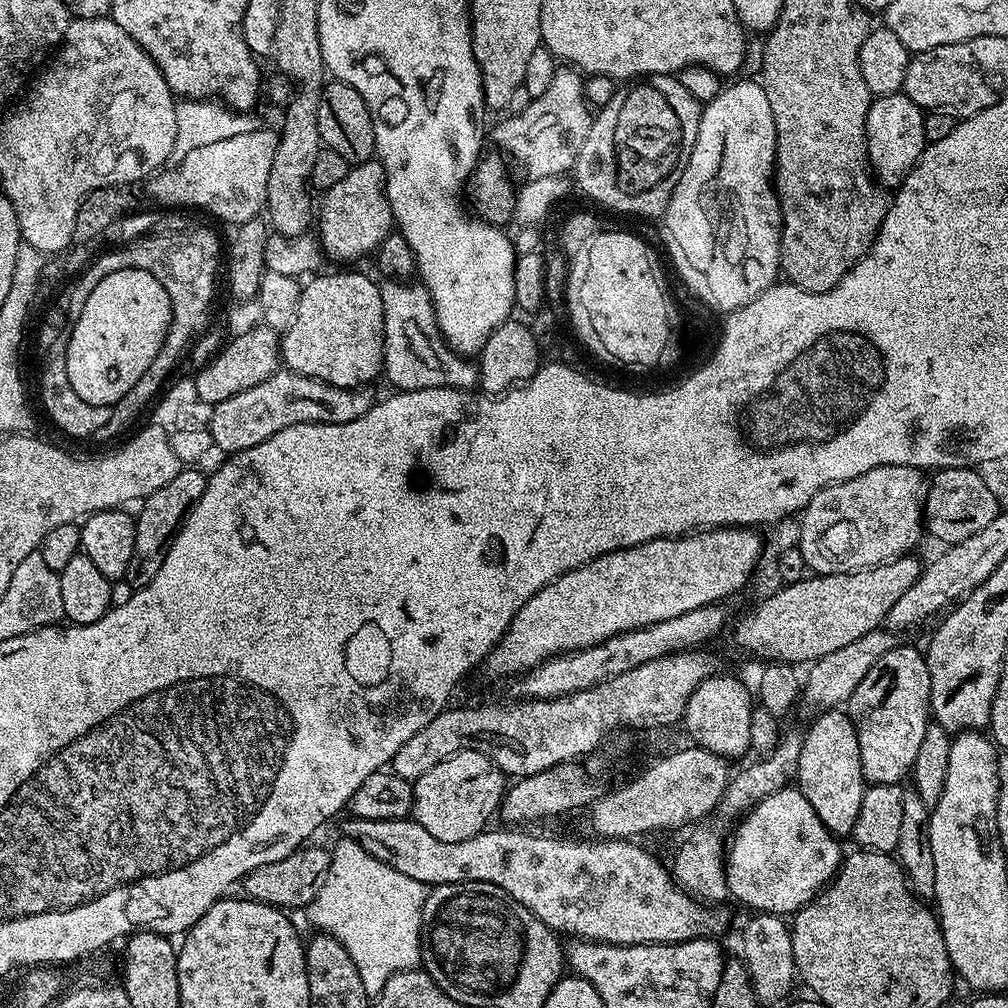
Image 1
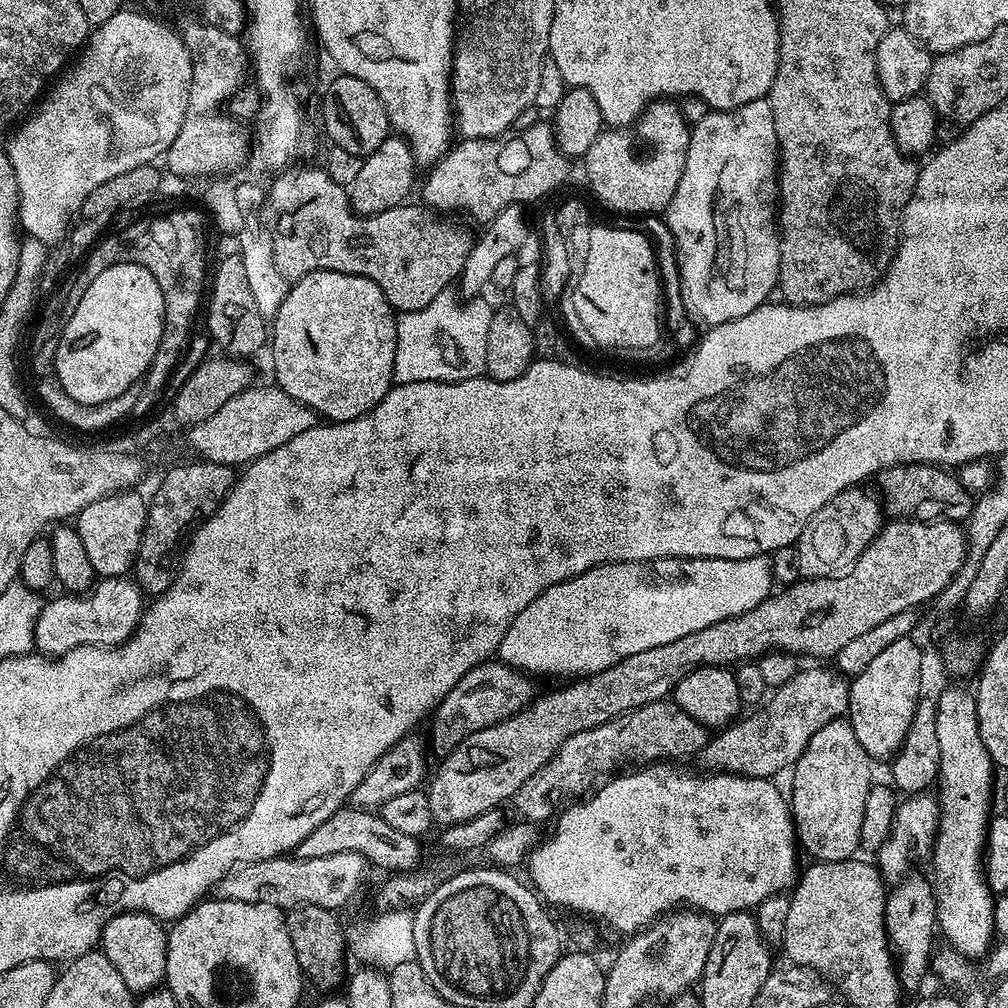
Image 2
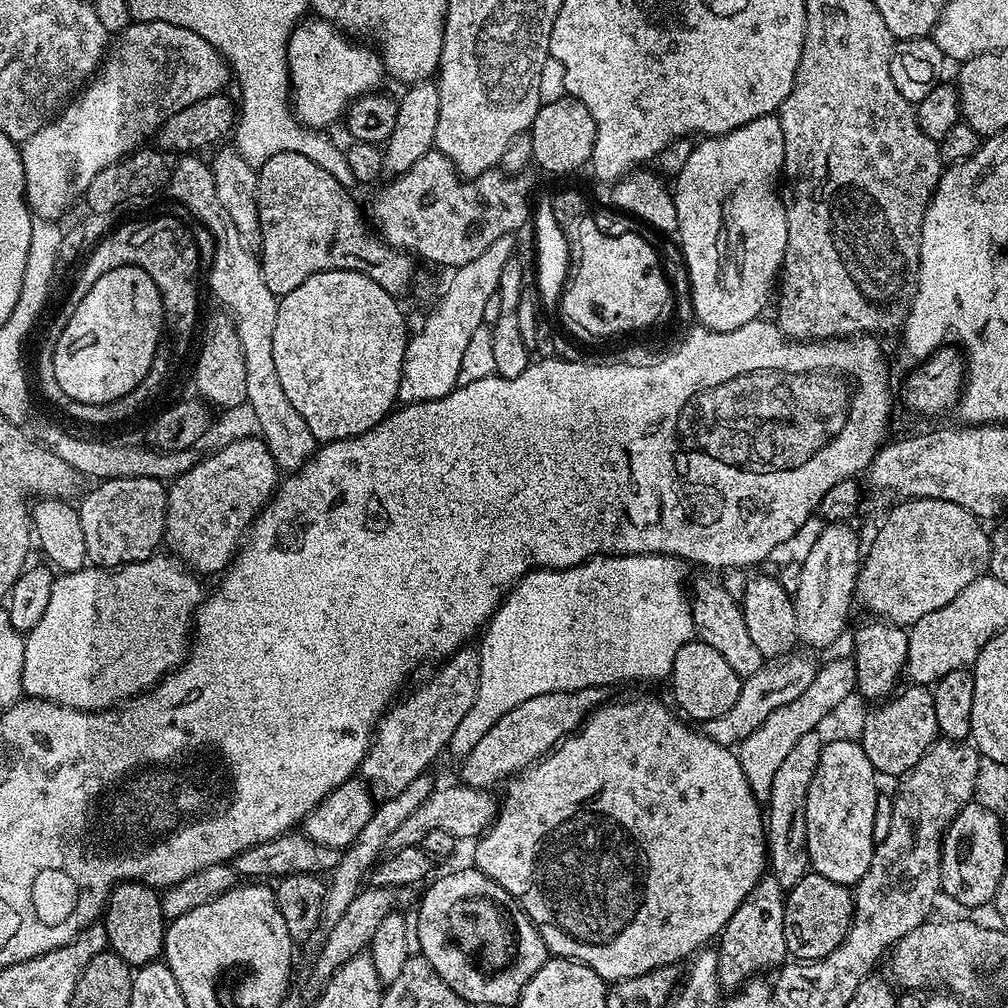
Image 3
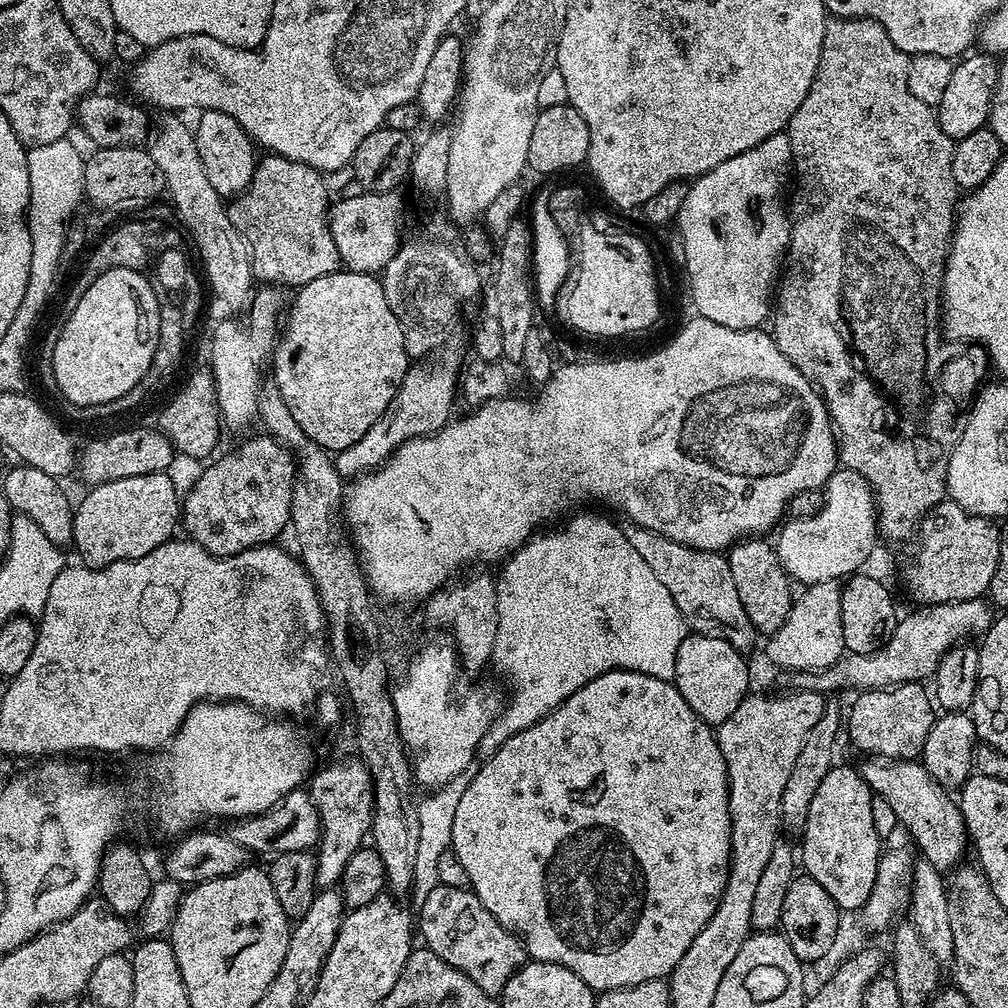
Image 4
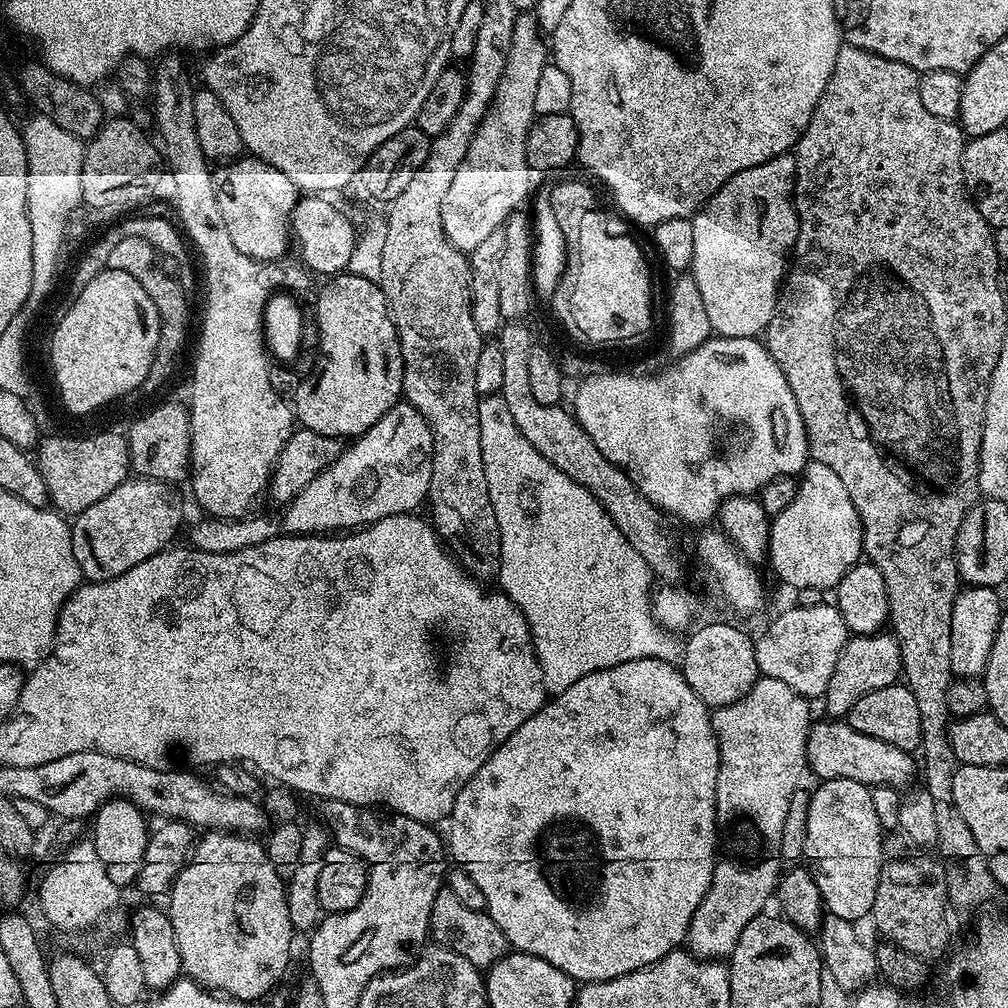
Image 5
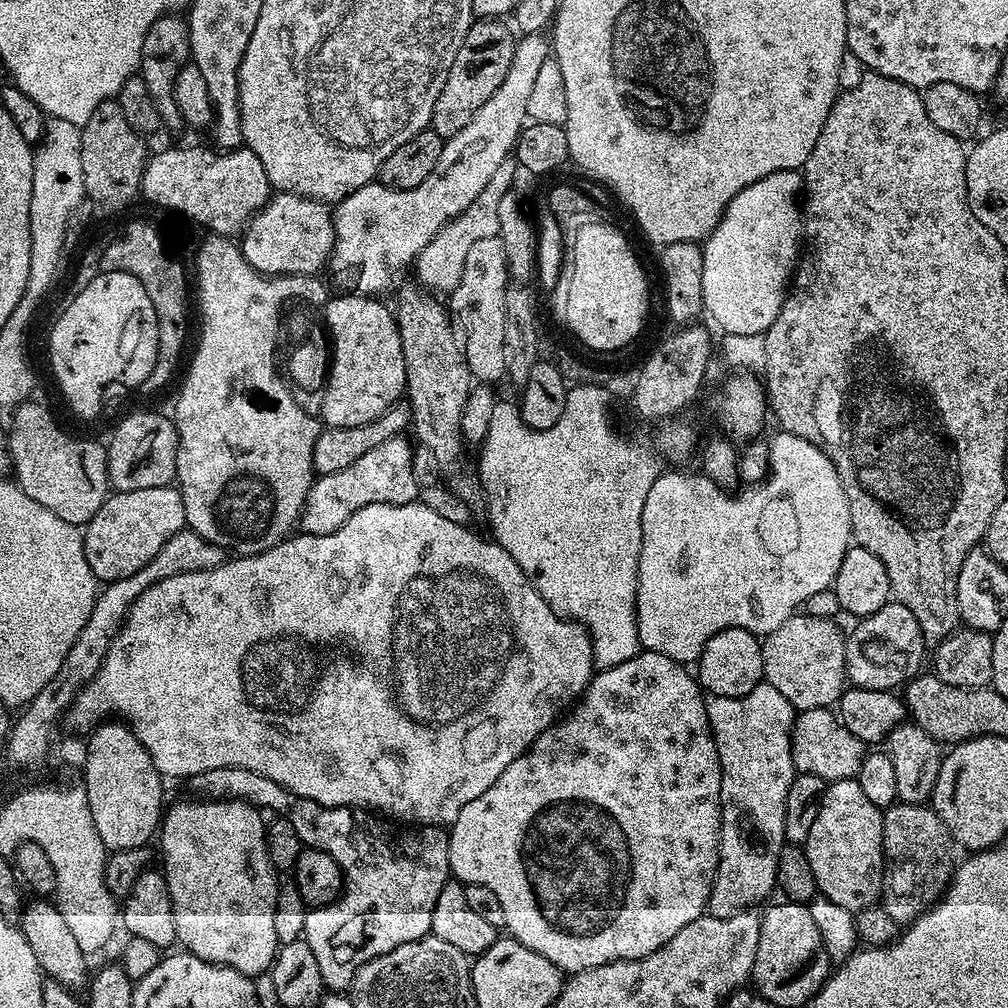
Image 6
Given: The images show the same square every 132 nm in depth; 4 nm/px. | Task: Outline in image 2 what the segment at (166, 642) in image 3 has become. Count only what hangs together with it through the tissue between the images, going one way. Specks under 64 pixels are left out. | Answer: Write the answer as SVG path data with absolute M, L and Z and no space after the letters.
M104 578L93 584L91 592L60 594L57 600L49 604L47 601L40 609L36 623L35 651L55 658L82 646L115 648L117 644L124 644L132 637L140 625L145 607L145 593L128 578Z

